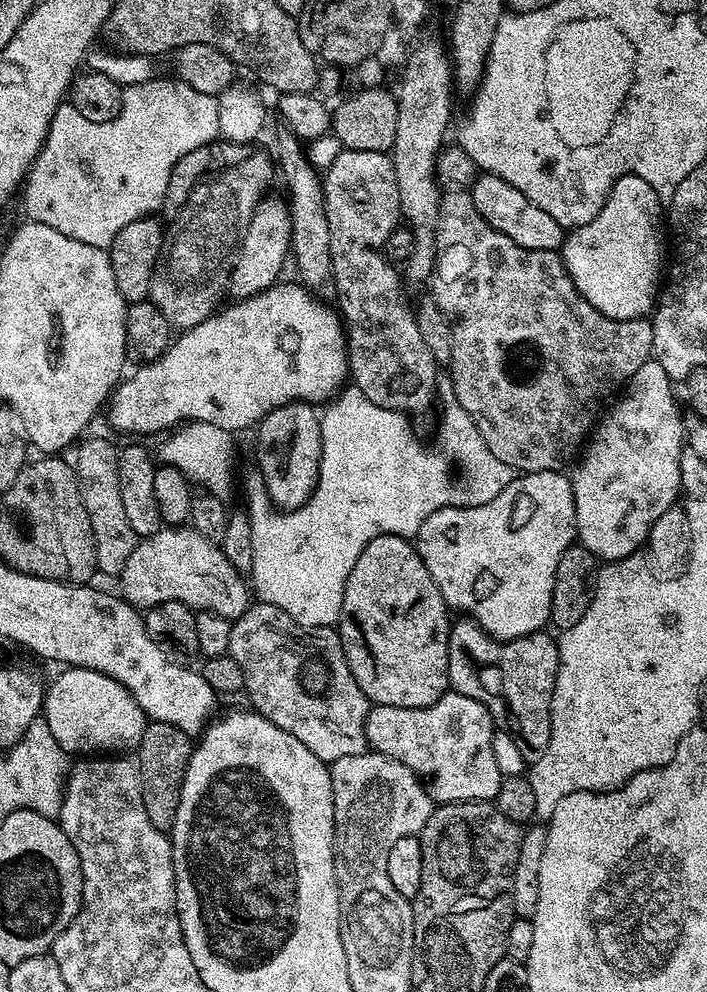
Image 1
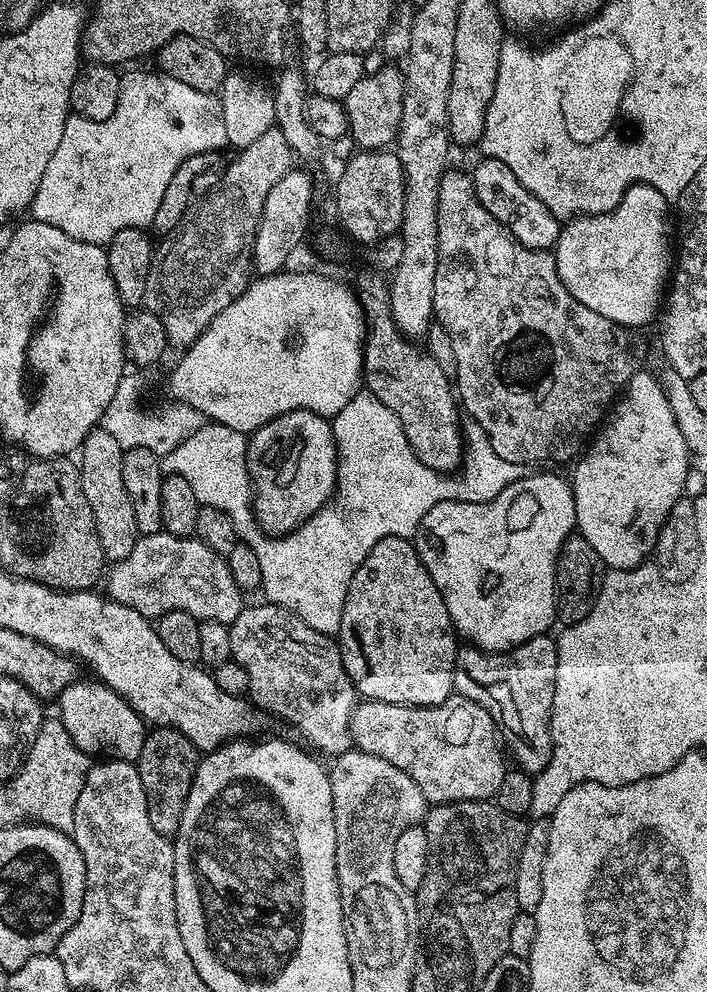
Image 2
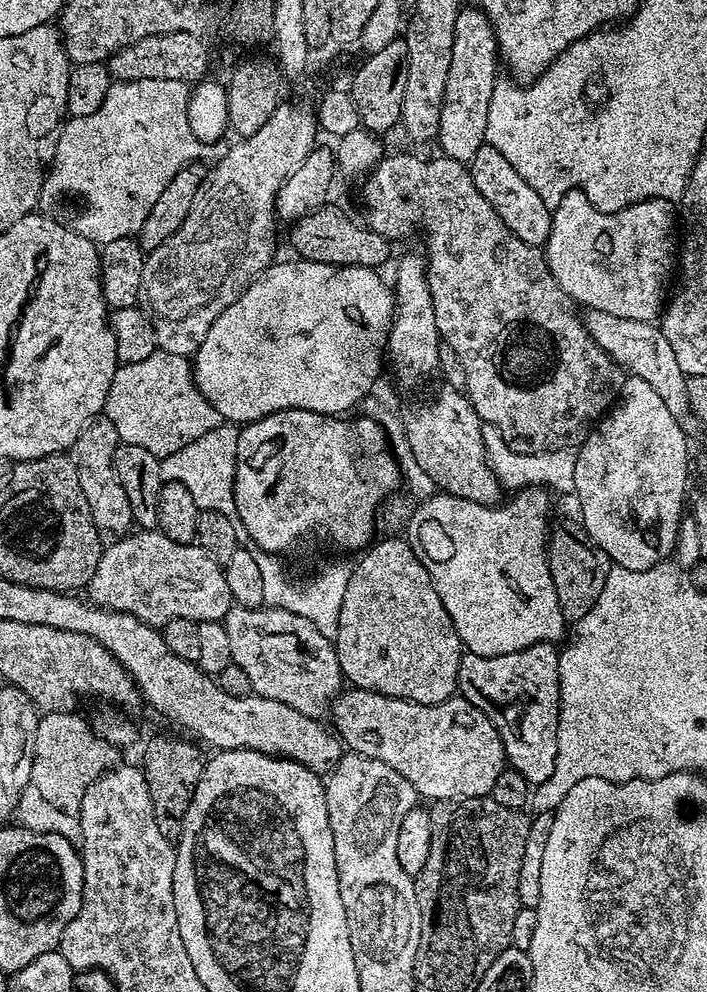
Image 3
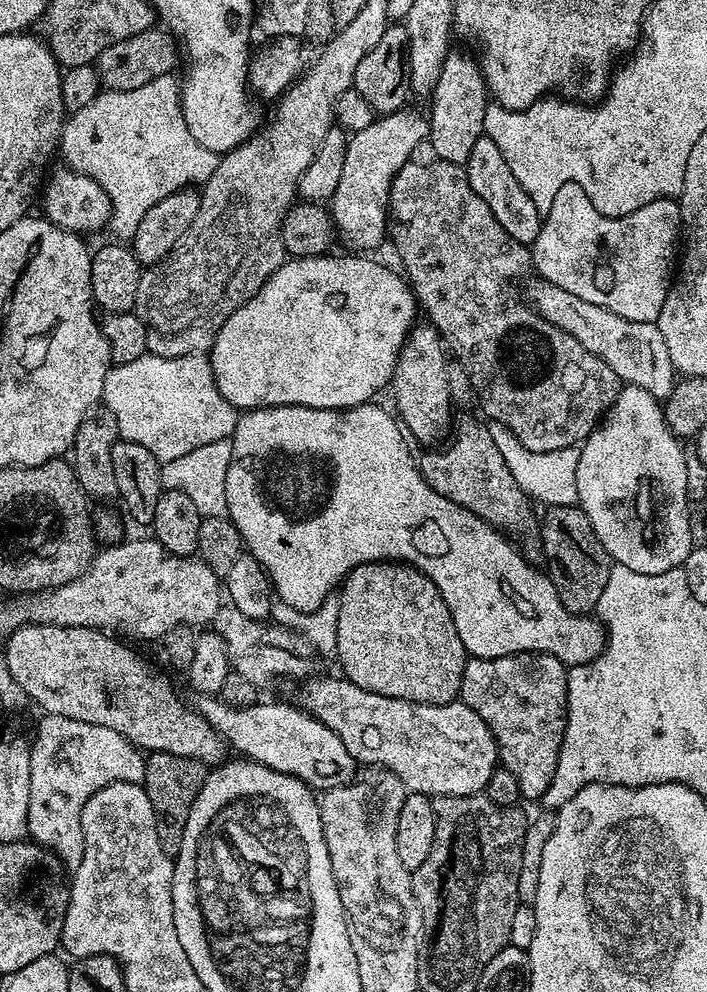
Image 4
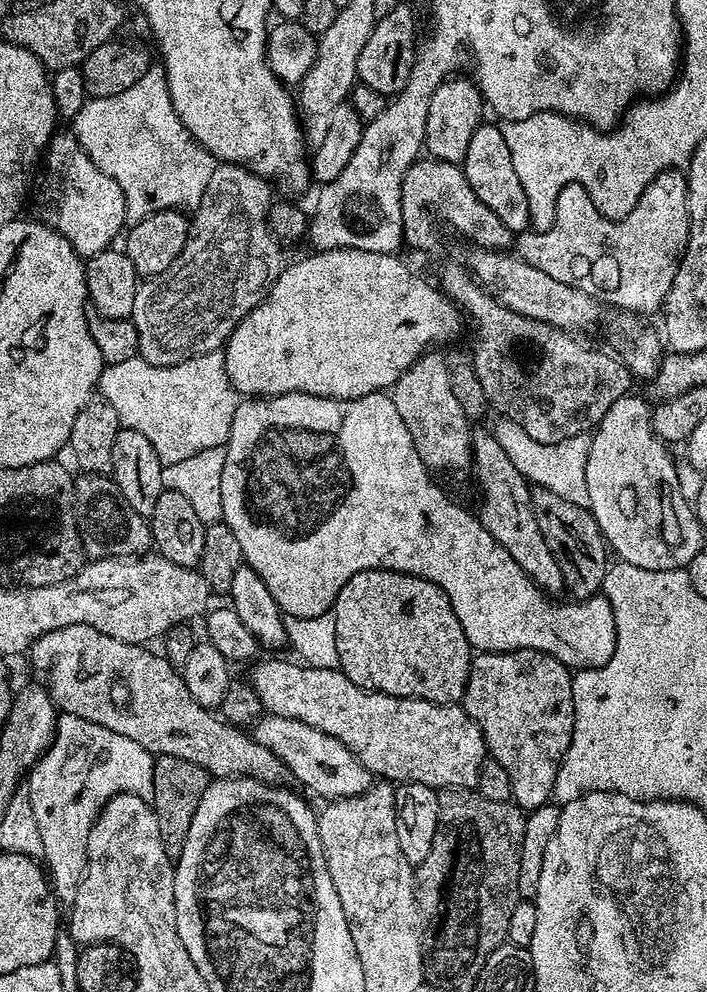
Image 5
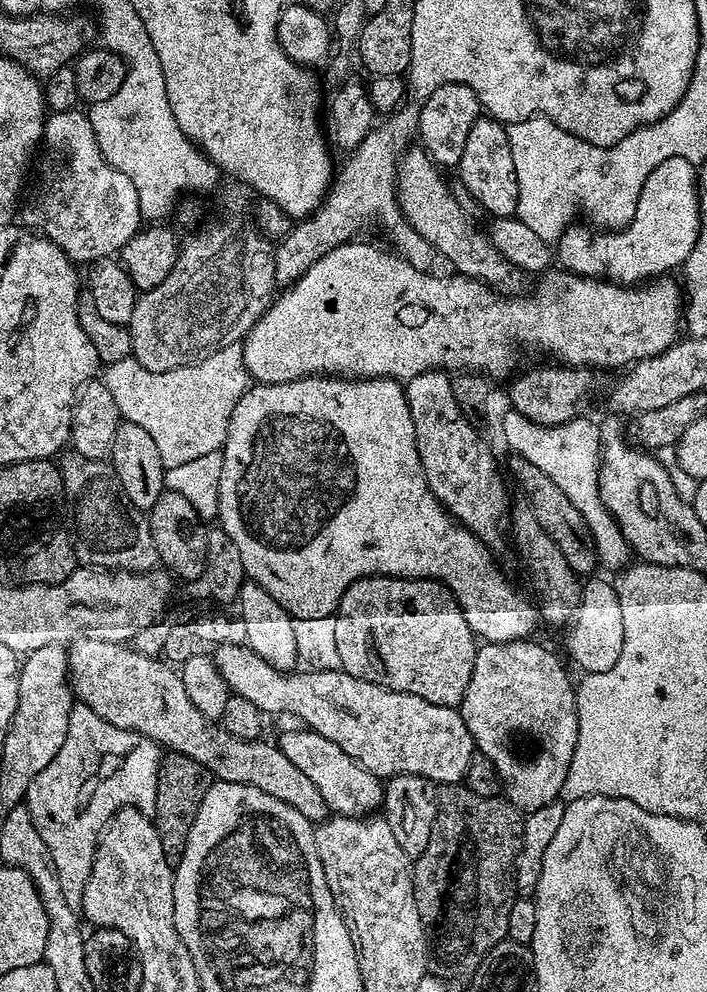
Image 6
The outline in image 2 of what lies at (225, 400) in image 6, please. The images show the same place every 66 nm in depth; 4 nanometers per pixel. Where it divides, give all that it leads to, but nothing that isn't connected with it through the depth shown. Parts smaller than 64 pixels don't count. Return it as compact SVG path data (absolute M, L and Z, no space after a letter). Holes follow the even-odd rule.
M126 374L114 390L114 396L99 423L100 427L117 439L120 448L124 451L146 449L158 457L165 456L174 450L175 446L181 445L186 438L190 438L190 434L194 434L194 431L200 429L204 423L201 413L183 402L169 403L170 406L158 411L154 416L146 416L138 406L139 398L139 378Z

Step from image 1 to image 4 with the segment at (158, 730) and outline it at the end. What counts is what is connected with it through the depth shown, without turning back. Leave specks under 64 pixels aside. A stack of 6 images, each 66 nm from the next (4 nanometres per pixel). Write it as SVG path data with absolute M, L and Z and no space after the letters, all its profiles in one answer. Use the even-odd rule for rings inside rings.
M153 752L145 759L142 783L146 790L146 798L150 798L150 806L154 806L158 842L170 857L176 857L182 850L182 834L186 834L186 818L190 818L194 798L198 798L208 774L209 769L205 764L194 758L182 758L182 754Z

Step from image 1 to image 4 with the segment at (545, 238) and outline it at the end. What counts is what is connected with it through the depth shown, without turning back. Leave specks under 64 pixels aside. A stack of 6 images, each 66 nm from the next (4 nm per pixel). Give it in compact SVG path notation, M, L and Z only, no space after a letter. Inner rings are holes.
M482 135L478 138L478 142L474 142L474 150L470 150L466 169L474 193L478 194L478 198L482 198L482 202L486 202L486 206L490 206L490 214L498 218L498 226L502 226L502 230L506 230L506 234L510 234L510 238L514 238L519 244L530 246L538 238L542 213L538 210L538 206L534 206L530 194L522 190L522 182L514 178L514 170L506 166L502 150L498 150L498 146L490 137Z

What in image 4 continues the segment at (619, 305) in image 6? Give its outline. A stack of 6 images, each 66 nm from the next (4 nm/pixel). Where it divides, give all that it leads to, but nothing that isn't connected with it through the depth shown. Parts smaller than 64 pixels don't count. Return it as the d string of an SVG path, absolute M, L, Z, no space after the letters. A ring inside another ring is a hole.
M352 254L356 256L321 256L295 257L285 259L284 265L258 290L258 294L244 303L218 330L216 340L210 349L211 369L213 380L222 398L237 410L251 410L254 408L273 408L274 406L306 406L307 408L353 408L359 404L367 404L380 391L389 387L392 371L396 365L398 354L402 346L408 341L408 333L417 323L418 301L412 285L399 271L387 268L376 260L371 260L368 254Z

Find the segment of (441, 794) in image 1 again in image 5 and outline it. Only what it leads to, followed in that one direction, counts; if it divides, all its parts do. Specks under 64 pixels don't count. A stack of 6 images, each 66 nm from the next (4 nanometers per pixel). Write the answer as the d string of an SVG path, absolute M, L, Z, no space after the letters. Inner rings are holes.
M260 658L251 665L250 683L267 715L306 722L306 726L314 726L314 730L322 730L322 734L338 738L342 746L351 750L373 777L383 778L388 782L425 784L437 790L475 789L480 777L480 767L486 759L484 735L460 704L435 704L429 700L413 700L411 696L372 692L350 682L350 678L346 678L346 674L339 668L309 668L303 662L295 663Z

